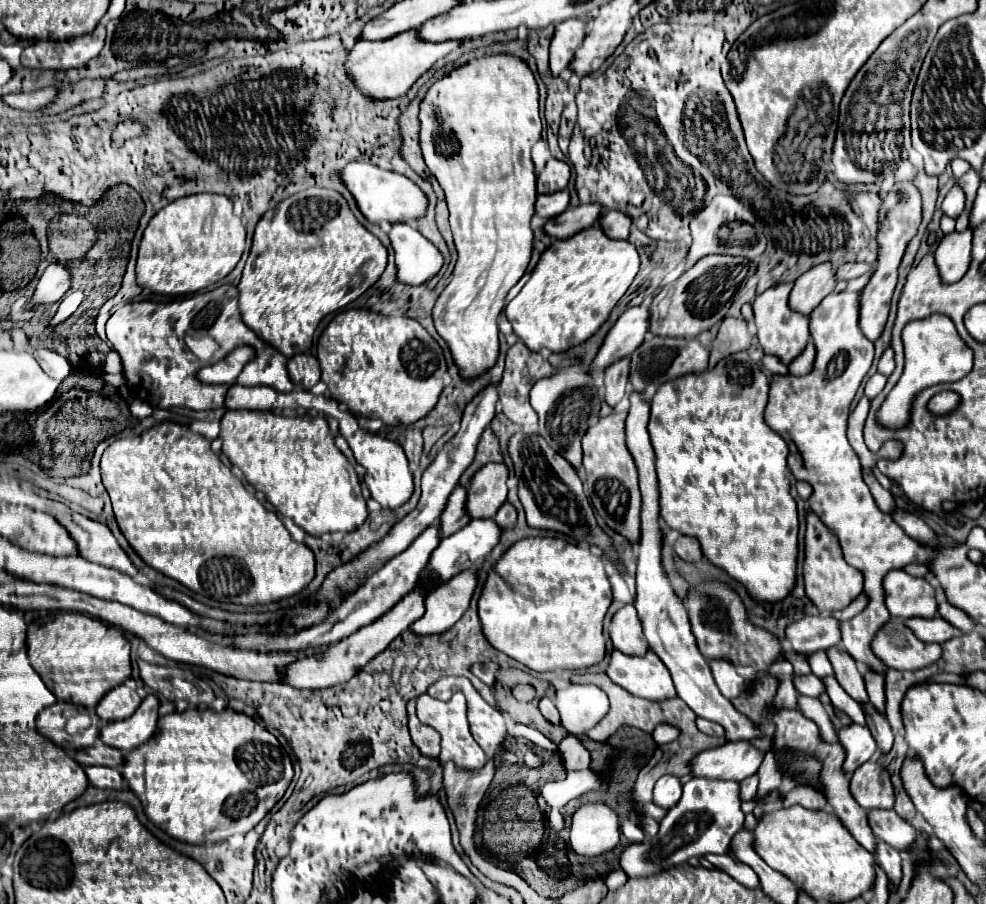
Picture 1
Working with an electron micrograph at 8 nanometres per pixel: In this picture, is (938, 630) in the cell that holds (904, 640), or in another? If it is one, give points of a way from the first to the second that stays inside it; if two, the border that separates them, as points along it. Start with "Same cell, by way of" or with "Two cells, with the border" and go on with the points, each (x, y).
Two cells, with the border (903, 620), (903, 624), (906, 627), (908, 627), (908, 629), (911, 629), (913, 631), (913, 634), (922, 643), (939, 643), (940, 645), (942, 645)

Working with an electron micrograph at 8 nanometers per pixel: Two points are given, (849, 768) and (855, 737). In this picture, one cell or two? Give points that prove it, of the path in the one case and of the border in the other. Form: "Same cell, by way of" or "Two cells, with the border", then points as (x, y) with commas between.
Same cell, by way of (854, 753)

